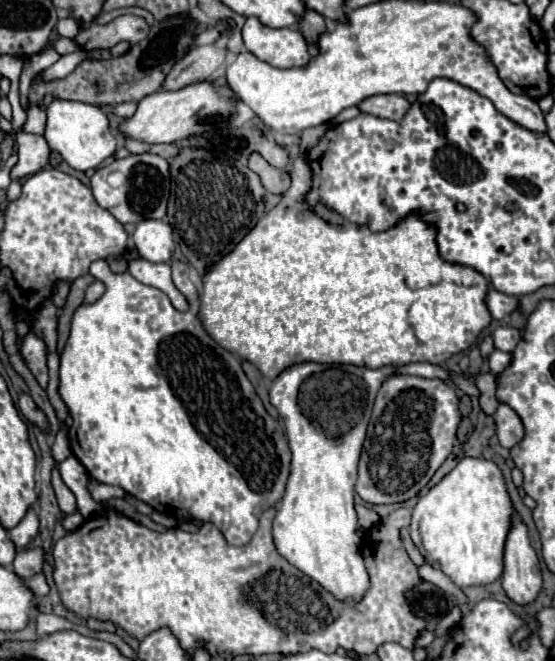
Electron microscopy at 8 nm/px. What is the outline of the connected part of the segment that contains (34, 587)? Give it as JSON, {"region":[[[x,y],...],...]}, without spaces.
{"region":[[[36,574],[34,578],[24,580],[24,584],[26,584],[26,588],[30,588],[30,590],[32,590],[32,594],[34,594],[34,598],[36,598],[36,600],[48,594],[48,584],[46,584],[44,574]]]}

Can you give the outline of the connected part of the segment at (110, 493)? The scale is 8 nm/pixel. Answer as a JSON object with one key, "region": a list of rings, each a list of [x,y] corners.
{"region":[[[94,478],[88,480],[88,492],[92,494],[92,498],[94,498],[98,504],[102,504],[102,502],[106,502],[106,500],[112,500],[112,498],[122,498],[122,496],[126,496],[126,492],[124,492],[122,488],[110,486],[110,484],[102,484],[102,482],[94,480]]]}

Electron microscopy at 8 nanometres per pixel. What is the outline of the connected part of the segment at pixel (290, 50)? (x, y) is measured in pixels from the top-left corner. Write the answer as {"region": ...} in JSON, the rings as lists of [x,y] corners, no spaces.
{"region":[[[250,16],[242,28],[242,40],[246,50],[270,66],[304,66],[310,60],[306,40],[296,28],[270,28]]]}

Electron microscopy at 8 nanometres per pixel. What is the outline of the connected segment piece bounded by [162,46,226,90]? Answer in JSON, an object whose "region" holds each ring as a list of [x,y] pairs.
{"region":[[[198,46],[182,60],[174,64],[174,68],[166,74],[162,88],[164,90],[180,90],[210,78],[224,64],[226,50],[216,46]]]}

